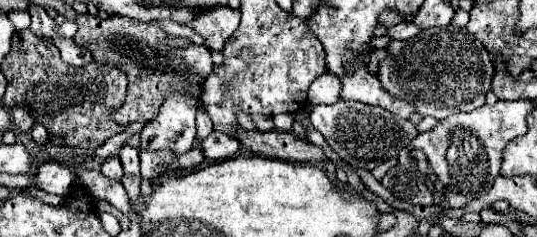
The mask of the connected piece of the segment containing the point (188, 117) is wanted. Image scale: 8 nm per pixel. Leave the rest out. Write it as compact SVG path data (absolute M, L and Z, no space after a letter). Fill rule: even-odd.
M168 94L160 114L140 132L140 150L186 152L196 138L196 98L190 94Z

